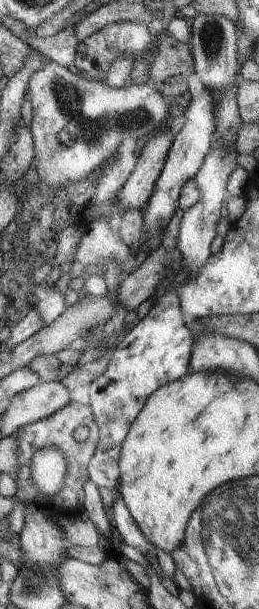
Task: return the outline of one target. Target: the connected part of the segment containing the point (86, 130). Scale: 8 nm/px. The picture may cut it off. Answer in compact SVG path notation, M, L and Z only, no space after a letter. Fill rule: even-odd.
M49 60L49 62L39 70L39 72L35 72L35 76L31 76L31 78L29 78L27 96L31 98L31 104L33 106L33 119L30 126L31 134L34 138L35 154L33 156L33 160L36 161L36 165L33 170L36 171L36 174L39 177L39 183L47 182L51 188L59 188L59 186L63 186L63 184L67 184L67 182L69 182L69 184L73 184L73 182L75 182L78 186L82 179L87 178L87 176L95 172L95 170L103 170L103 162L109 162L115 156L119 155L117 150L119 150L119 146L121 146L124 140L127 138L139 139L141 136L151 134L151 132L156 133L163 127L168 116L175 112L175 109L170 108L169 100L163 98L163 94L159 94L151 84L132 84L129 87L123 86L123 88L115 88L115 86L105 84L104 81L93 80L89 79L87 76L83 76L82 74L71 73L67 67L61 66L61 64L51 60Z

